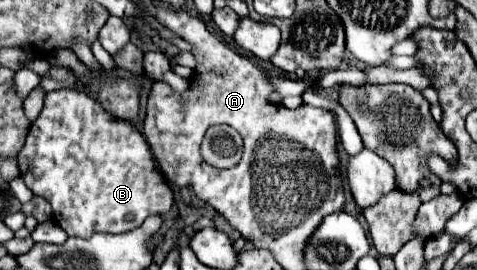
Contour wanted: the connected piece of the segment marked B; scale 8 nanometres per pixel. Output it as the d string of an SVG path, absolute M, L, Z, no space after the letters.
M77 89L45 95L43 111L31 123L17 161L25 185L51 203L53 217L67 235L87 239L97 231L125 233L149 215L167 213L173 203L173 191L155 167L145 137L131 123L109 117Z

